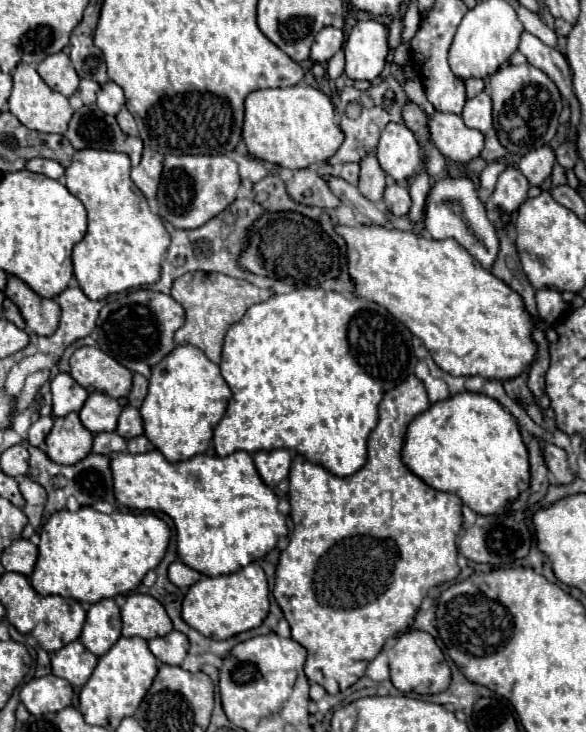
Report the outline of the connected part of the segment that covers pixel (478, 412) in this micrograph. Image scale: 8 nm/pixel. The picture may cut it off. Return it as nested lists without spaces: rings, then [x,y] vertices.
[[[462,391],[416,415],[406,431],[402,463],[426,485],[456,493],[480,515],[504,513],[530,483],[528,451],[516,419],[496,399],[482,393]]]

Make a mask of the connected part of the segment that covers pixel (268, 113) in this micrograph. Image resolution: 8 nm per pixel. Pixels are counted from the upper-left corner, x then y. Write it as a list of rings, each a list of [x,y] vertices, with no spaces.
[[[292,85],[282,89],[258,89],[246,97],[246,117],[242,139],[256,159],[286,169],[304,169],[312,163],[328,161],[342,145],[342,129],[336,123],[336,111],[326,93],[310,85]]]

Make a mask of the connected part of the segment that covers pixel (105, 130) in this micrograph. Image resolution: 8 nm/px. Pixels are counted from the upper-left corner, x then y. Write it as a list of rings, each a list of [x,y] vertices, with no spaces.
[[[96,105],[82,107],[72,115],[70,127],[64,133],[74,149],[108,149],[122,151],[132,159],[132,167],[140,163],[142,139],[124,135],[112,115],[102,113]]]

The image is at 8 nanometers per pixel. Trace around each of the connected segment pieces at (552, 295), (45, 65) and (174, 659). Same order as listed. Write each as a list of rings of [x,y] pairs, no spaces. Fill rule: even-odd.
[[[540,289],[536,293],[536,301],[538,301],[540,319],[544,319],[550,325],[558,323],[562,319],[564,311],[568,309],[568,303],[564,303],[562,295],[554,289]]]
[[[60,51],[54,55],[48,55],[40,65],[38,65],[38,75],[54,89],[60,91],[62,95],[70,97],[78,89],[78,75],[70,63],[70,57]]]
[[[170,631],[170,635],[150,639],[148,647],[158,661],[166,665],[180,665],[188,653],[188,637],[180,631]]]

